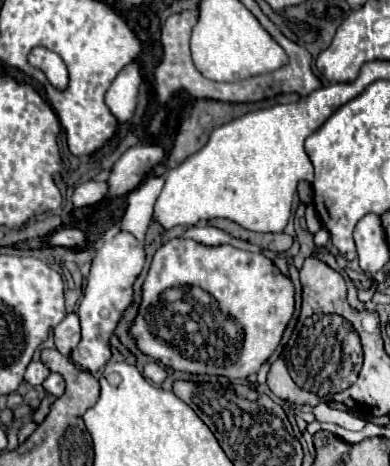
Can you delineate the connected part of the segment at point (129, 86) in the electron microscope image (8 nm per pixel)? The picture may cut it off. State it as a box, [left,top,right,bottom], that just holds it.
[106,62,142,124]

